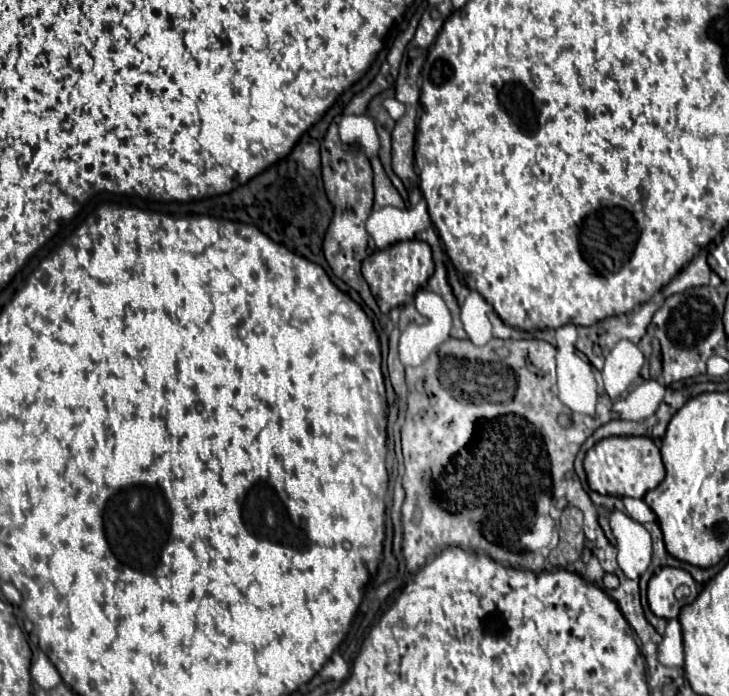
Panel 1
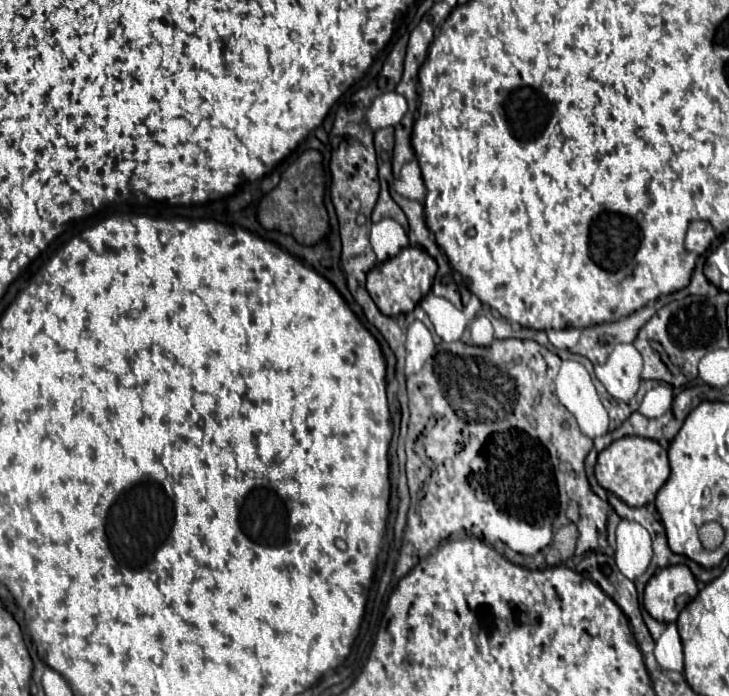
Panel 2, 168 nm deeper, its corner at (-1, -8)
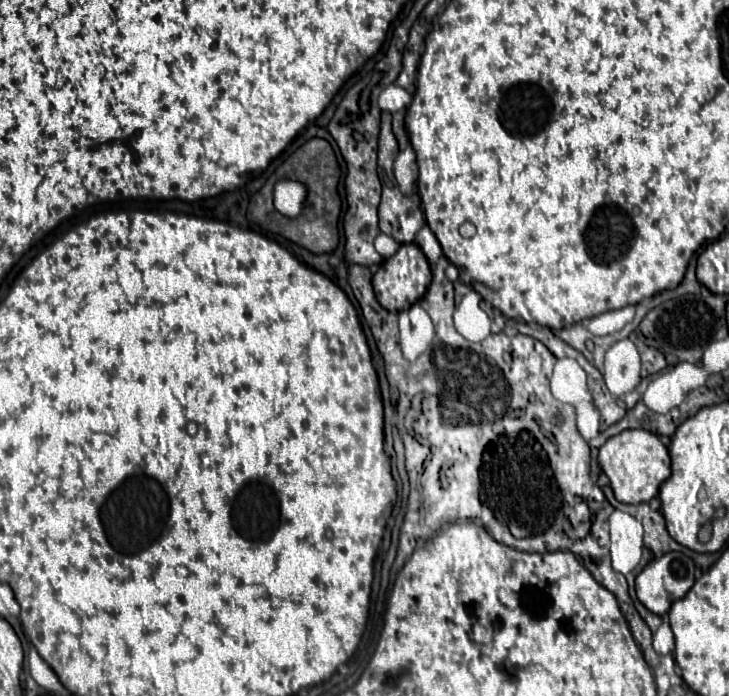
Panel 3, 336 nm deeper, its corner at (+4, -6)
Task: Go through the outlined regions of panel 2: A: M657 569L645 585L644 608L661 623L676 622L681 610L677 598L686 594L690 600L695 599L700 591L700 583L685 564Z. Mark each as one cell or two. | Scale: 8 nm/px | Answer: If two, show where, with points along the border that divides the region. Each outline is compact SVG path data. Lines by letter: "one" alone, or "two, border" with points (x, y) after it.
A: one

